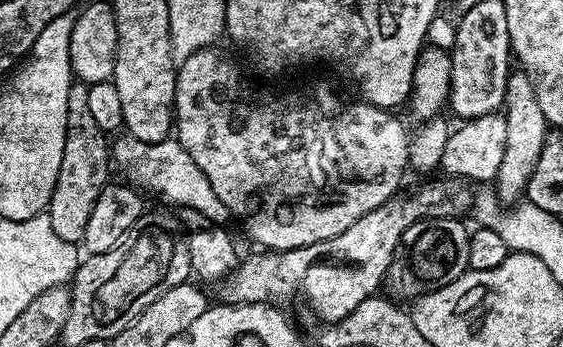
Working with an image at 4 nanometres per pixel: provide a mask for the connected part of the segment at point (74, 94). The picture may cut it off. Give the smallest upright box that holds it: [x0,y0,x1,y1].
[47,82,111,244]

